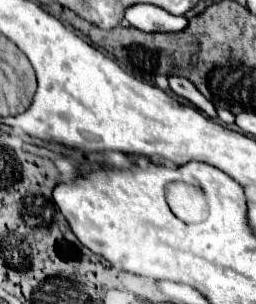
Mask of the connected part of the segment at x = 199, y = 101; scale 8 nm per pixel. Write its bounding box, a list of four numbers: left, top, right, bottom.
[168,77,218,119]

